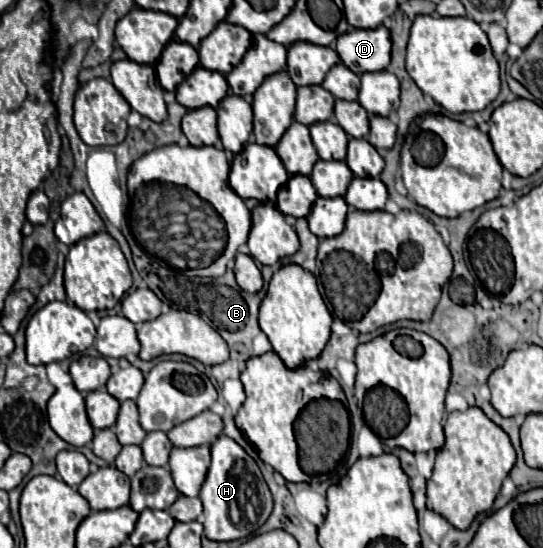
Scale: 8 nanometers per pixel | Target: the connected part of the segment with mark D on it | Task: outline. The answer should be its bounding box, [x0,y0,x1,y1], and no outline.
[336,25,390,75]

